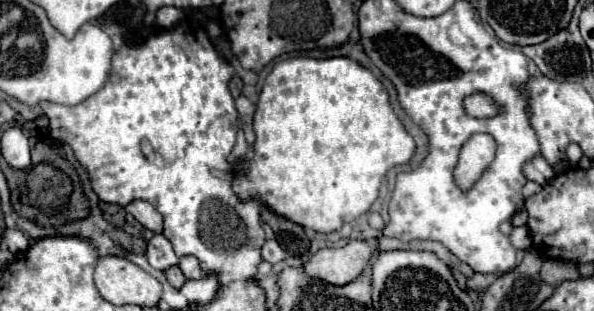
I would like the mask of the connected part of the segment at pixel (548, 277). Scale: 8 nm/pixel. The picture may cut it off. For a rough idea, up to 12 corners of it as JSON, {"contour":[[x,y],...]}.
{"contour":[[546,259],[542,281],[556,287],[562,281],[578,279],[570,261]]}

